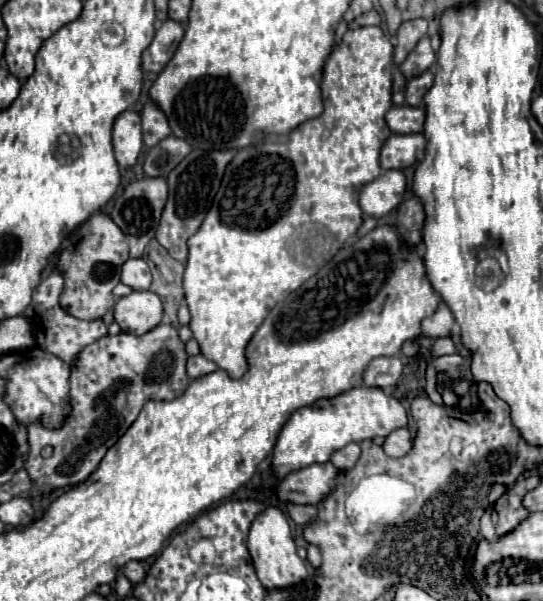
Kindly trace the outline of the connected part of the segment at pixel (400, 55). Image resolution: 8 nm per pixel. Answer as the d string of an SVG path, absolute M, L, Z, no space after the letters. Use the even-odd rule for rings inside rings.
M417 18L417 20L403 22L397 30L397 46L395 46L395 56L393 56L395 64L401 64L425 34L427 34L427 20Z

